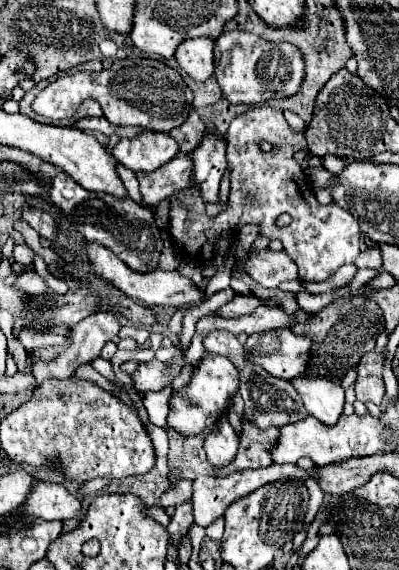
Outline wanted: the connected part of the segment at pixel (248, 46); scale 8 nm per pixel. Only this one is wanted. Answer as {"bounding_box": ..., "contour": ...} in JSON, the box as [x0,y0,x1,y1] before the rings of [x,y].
{"bounding_box":[214,30,304,104],"contour":[[[232,30],[222,32],[214,42],[216,80],[222,88],[222,96],[230,104],[262,104],[272,98],[288,98],[298,92],[304,80],[304,60],[296,46],[288,42],[266,42],[256,34]]]}

